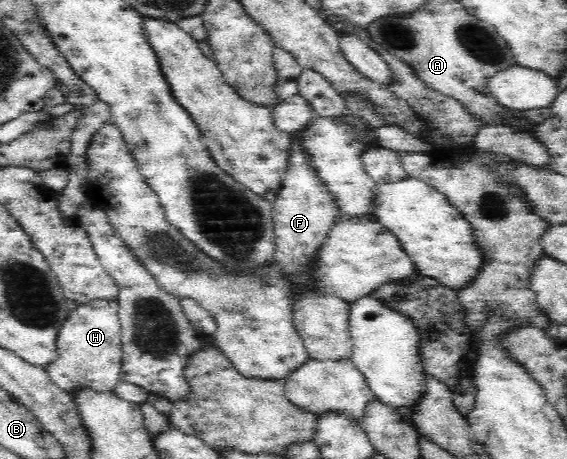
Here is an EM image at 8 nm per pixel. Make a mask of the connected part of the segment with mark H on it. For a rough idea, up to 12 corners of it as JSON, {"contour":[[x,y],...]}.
{"contour":[[118,299],[70,311],[60,389],[116,395],[124,357]]}

